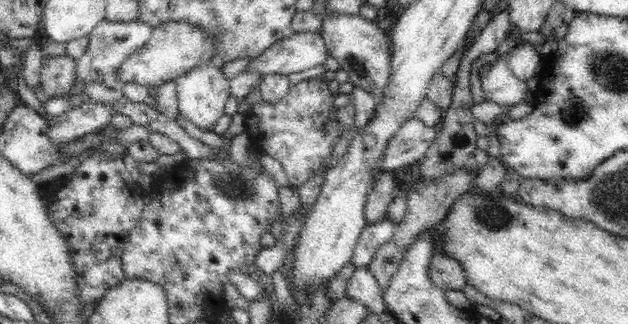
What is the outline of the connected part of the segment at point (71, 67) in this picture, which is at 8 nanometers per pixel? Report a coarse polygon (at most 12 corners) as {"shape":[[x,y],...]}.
{"shape":[[46,55],[41,86],[64,96],[76,78],[76,59]]}

